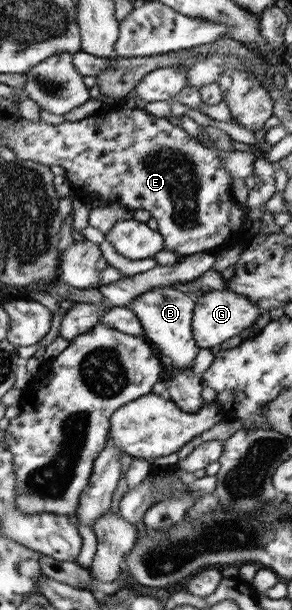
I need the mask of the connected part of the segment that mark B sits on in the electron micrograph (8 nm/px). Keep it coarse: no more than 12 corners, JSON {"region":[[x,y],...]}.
{"region":[[168,286],[128,305],[142,336],[180,370],[199,346],[194,297]]}

